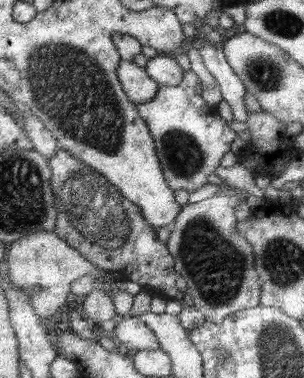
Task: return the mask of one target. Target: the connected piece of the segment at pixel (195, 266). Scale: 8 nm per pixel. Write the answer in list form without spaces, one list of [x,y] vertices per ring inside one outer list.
[[[221,181],[213,195],[181,208],[170,225],[172,232],[166,242],[168,253],[175,258],[175,270],[191,298],[191,306],[214,324],[220,324],[222,319],[240,309],[258,306],[261,295],[255,254],[251,244],[236,232],[234,220],[234,208],[245,198],[231,195],[229,188],[226,181]]]

